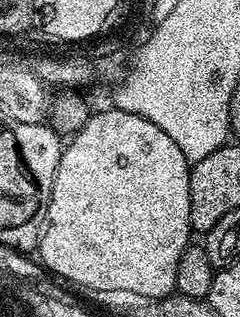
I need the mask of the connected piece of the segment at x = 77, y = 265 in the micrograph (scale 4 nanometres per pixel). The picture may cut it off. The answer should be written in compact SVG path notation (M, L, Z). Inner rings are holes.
M109 109L89 114L88 120L82 125L82 129L75 132L67 140L66 146L60 152L58 161L58 173L54 177L54 189L50 193L48 202L48 218L44 225L44 230L40 236L38 248L38 259L47 270L52 270L54 274L61 275L64 279L69 279L72 283L77 283L80 287L89 287L93 293L102 291L118 291L128 297L139 297L144 301L163 301L176 290L176 274L178 273L178 261L182 253L190 245L188 235L193 234L192 222L190 221L190 177L188 176L190 164L186 157L182 157L182 149L154 125L154 121L146 121L146 117Z

